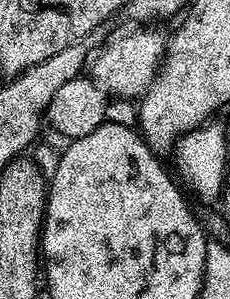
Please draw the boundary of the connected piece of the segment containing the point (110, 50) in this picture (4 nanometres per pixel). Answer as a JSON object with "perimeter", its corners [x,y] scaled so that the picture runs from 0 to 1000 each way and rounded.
{"perimeter":[[[591,84],[543,117],[504,117],[435,174],[413,174],[391,211],[391,251],[474,321],[522,331],[604,334],[643,314],[652,284],[678,268],[678,241],[722,181],[722,117],[674,104],[661,84]]]}

